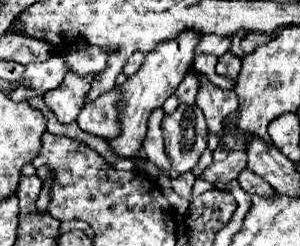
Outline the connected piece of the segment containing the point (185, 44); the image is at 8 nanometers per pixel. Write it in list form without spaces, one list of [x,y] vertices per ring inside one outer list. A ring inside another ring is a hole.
[[[182,31],[176,39],[160,43],[154,51],[146,53],[142,67],[138,69],[136,75],[128,77],[124,85],[120,85],[120,95],[122,99],[118,101],[120,109],[120,135],[114,139],[108,139],[110,149],[118,157],[128,157],[134,159],[142,151],[142,141],[146,137],[146,125],[148,117],[154,109],[162,107],[162,103],[174,95],[176,87],[184,79],[190,63],[194,61],[194,47],[200,43],[200,33],[196,31]]]

